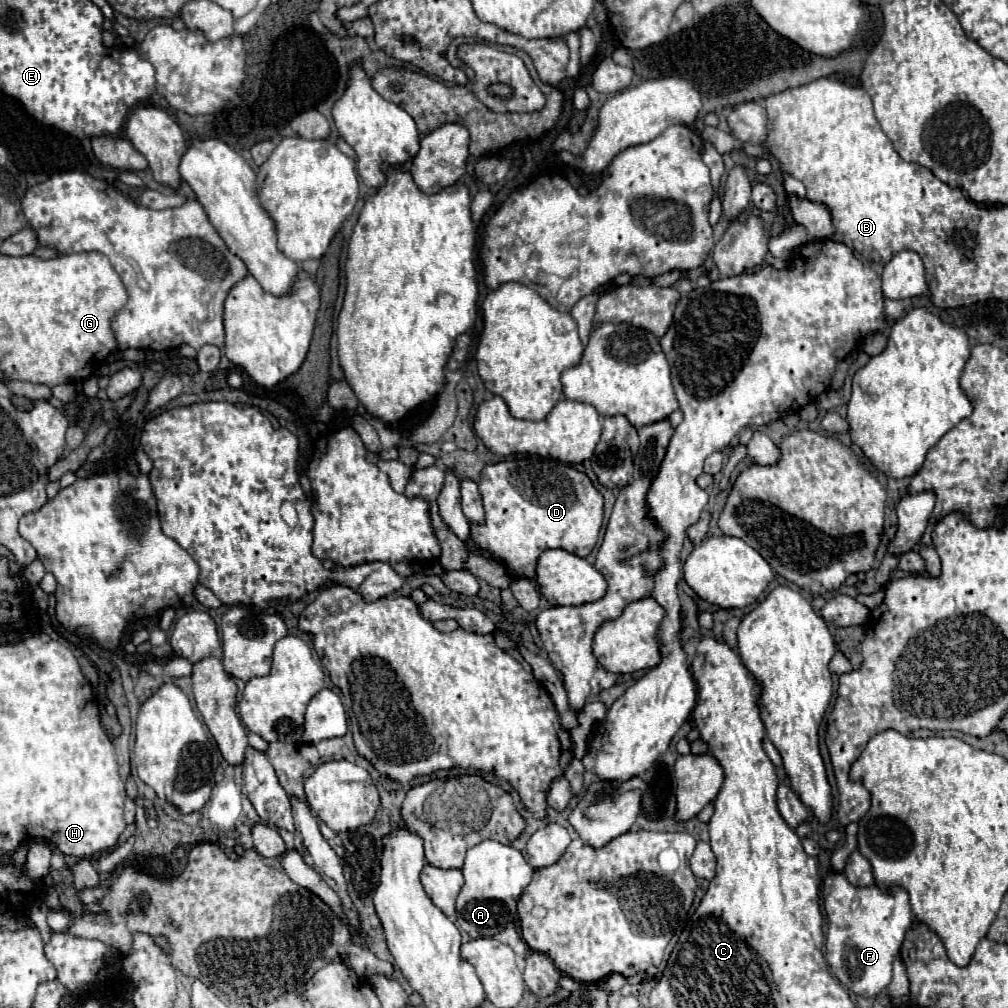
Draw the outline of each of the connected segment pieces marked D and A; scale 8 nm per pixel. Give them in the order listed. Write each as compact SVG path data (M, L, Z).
M539 456L491 464L481 472L479 492L485 506L485 524L471 524L471 538L477 548L487 548L493 558L501 560L507 566L507 572L515 578L535 578L537 558L547 548L563 548L585 558L597 544L603 524L603 496L585 472L579 472L567 464Z
M483 840L473 846L465 856L461 872L465 884L457 896L457 924L471 938L493 936L501 926L505 926L515 916L517 900L533 876L533 868L527 864L523 852L497 840Z

